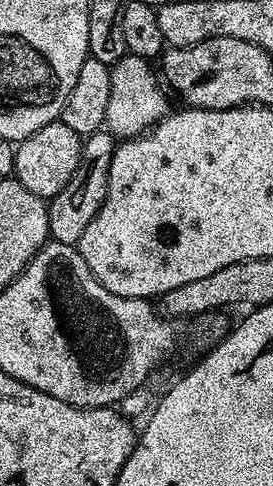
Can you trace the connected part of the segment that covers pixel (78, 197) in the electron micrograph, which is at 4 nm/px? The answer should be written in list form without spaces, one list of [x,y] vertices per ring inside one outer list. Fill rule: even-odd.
[[[105,130],[94,132],[85,137],[82,142],[82,157],[78,163],[76,174],[60,190],[60,194],[49,197],[46,213],[50,227],[50,240],[61,244],[77,245],[79,238],[84,234],[88,222],[96,218],[100,206],[108,190],[108,170],[112,170],[112,154],[116,147],[116,138]]]

